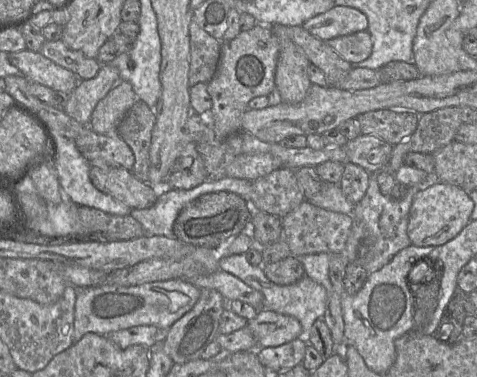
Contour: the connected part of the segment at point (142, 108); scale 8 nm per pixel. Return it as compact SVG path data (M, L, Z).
M138 100L126 113L116 131L134 154L135 161L131 172L137 179L147 183L150 170L150 145L155 122L155 111Z

